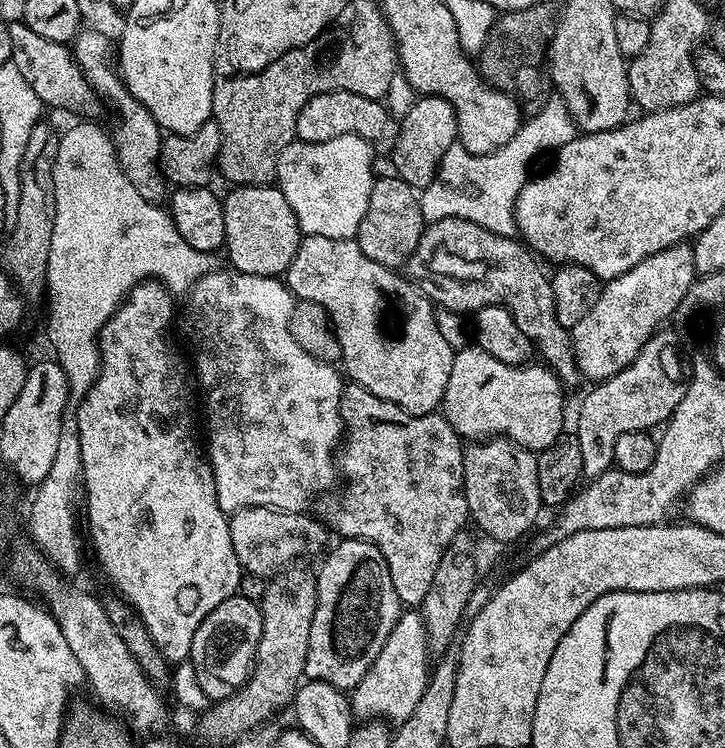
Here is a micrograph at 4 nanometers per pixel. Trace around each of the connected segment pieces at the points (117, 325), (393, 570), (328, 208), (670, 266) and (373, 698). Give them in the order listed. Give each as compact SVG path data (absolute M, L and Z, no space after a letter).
M145 280L143 284L136 285L131 292L128 293L127 300L116 309L115 314L111 316L107 322L102 326L100 331L99 345L100 345L100 373L96 375L94 386L88 392L87 398L75 409L74 415L76 417L76 429L78 430L78 438L82 446L82 496L88 499L88 536L92 539L92 548L96 551L96 560L100 563L100 568L104 571L104 576L121 592L119 595L130 605L133 612L139 616L141 622L148 629L150 638L155 642L158 650L164 655L169 662L187 661L192 655L192 643L194 642L194 634L198 630L198 626L206 618L206 614L210 614L210 610L214 610L214 606L222 606L222 602L226 602L226 598L237 595L240 591L240 578L242 569L238 562L238 554L234 554L234 542L230 542L230 530L228 529L229 517L218 506L218 498L216 497L216 487L214 486L214 478L212 477L212 466L208 462L205 449L196 445L196 432L192 429L192 424L188 421L188 411L192 408L192 400L188 397L188 376L190 380L190 372L184 369L184 364L180 361L180 356L174 349L168 345L168 336L164 331L168 328L168 323L172 320L172 300L174 300L173 293L169 292L163 284L155 280Z
M349 383L344 389L344 397L340 403L340 417L344 419L344 435L342 437L342 447L338 452L338 472L341 477L348 479L348 485L344 488L344 501L341 504L332 504L325 510L322 520L333 533L337 532L337 537L350 540L365 540L378 550L382 550L382 558L386 558L390 578L394 582L394 590L398 594L401 605L419 606L424 603L426 594L430 591L430 582L434 582L434 573L438 570L438 562L442 562L442 554L446 554L446 546L458 535L469 523L468 503L464 493L464 449L462 438L450 426L450 422L442 414L428 412L425 416L415 416L398 406L394 402L386 402L370 390L366 390L361 384Z
M342 134L338 138L330 138L330 142L302 142L295 139L286 146L286 150L282 150L276 163L275 183L286 202L290 202L290 210L294 210L294 218L298 218L298 226L304 236L339 240L355 237L358 226L362 226L362 218L366 218L366 206L370 206L370 190L374 183L372 148L373 145L366 138Z
M681 242L642 258L642 262L626 270L626 274L607 281L601 287L598 302L594 302L594 310L570 329L581 377L592 380L588 382L599 382L626 370L626 366L638 358L642 346L656 335L663 325L660 323L675 317L678 302L682 302L686 290L690 290L697 278L692 244Z
M416 610L401 611L394 630L390 630L390 638L386 638L386 642L382 642L382 650L378 650L378 658L374 658L362 682L351 689L353 717L360 722L381 719L396 726L410 718L427 690L430 675L428 656L430 649L424 617Z

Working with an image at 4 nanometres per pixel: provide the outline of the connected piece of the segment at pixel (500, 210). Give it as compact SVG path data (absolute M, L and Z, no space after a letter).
M549 98L539 105L537 116L521 123L518 134L493 152L474 154L457 142L446 150L434 182L430 182L419 193L420 209L425 221L462 218L474 222L499 236L515 237L516 199L522 186L530 179L528 167L535 162L536 156L543 152L551 153L570 142L578 135L576 123L568 112L568 103L559 98Z

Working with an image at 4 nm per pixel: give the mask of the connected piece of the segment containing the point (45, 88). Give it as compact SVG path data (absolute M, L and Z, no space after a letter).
M23 22L9 23L8 29L12 47L10 62L18 66L18 74L26 78L30 90L38 94L40 101L49 109L65 108L68 112L77 112L80 115L77 117L80 118L96 118L100 112L100 104L102 104L101 97L97 96L96 89L86 82L82 70L77 66L72 55L71 47L68 44L50 42L34 34L34 30L30 30L30 26L26 26Z

